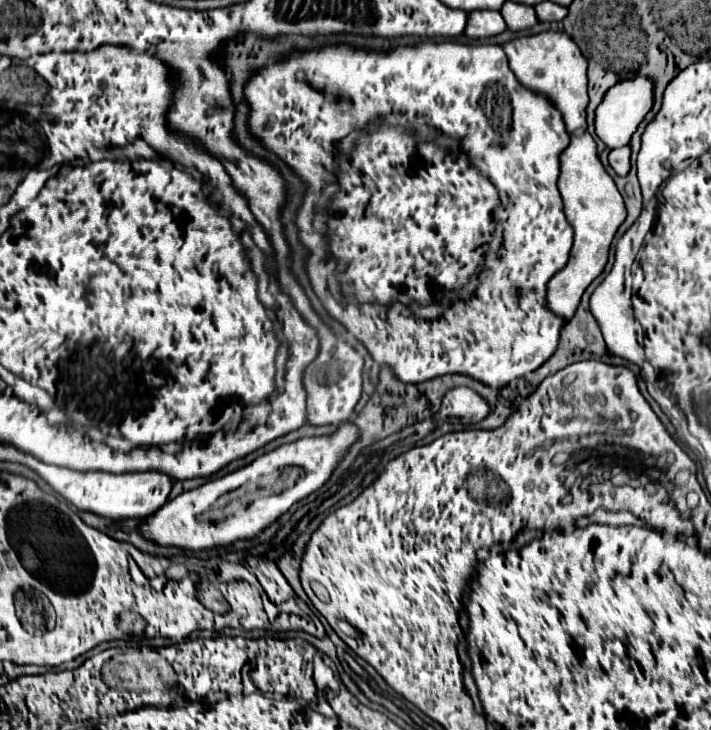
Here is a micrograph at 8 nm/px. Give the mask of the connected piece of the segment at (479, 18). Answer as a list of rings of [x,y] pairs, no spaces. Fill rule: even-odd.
[[[474,11],[468,15],[468,25],[464,35],[468,35],[470,39],[484,39],[500,35],[506,29],[508,25],[500,15],[500,11]]]

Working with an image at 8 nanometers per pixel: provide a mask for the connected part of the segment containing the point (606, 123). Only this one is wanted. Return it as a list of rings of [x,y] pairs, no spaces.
[[[636,77],[636,79],[628,79],[628,81],[620,81],[618,85],[614,85],[604,101],[600,103],[600,107],[596,109],[596,135],[606,143],[606,147],[616,149],[616,147],[624,147],[630,143],[632,133],[636,131],[636,127],[640,125],[640,121],[646,117],[646,113],[652,107],[652,81],[644,79],[644,77]]]

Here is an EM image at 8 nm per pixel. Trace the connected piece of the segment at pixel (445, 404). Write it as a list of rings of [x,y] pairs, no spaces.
[[[456,387],[446,393],[440,409],[442,419],[456,419],[466,425],[480,423],[490,415],[490,403],[470,387]]]

